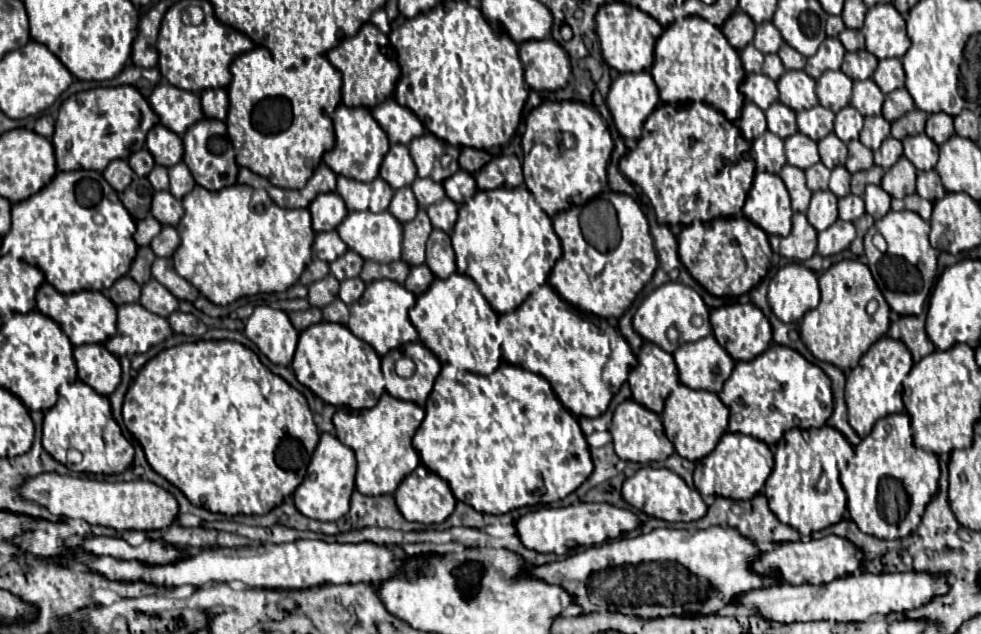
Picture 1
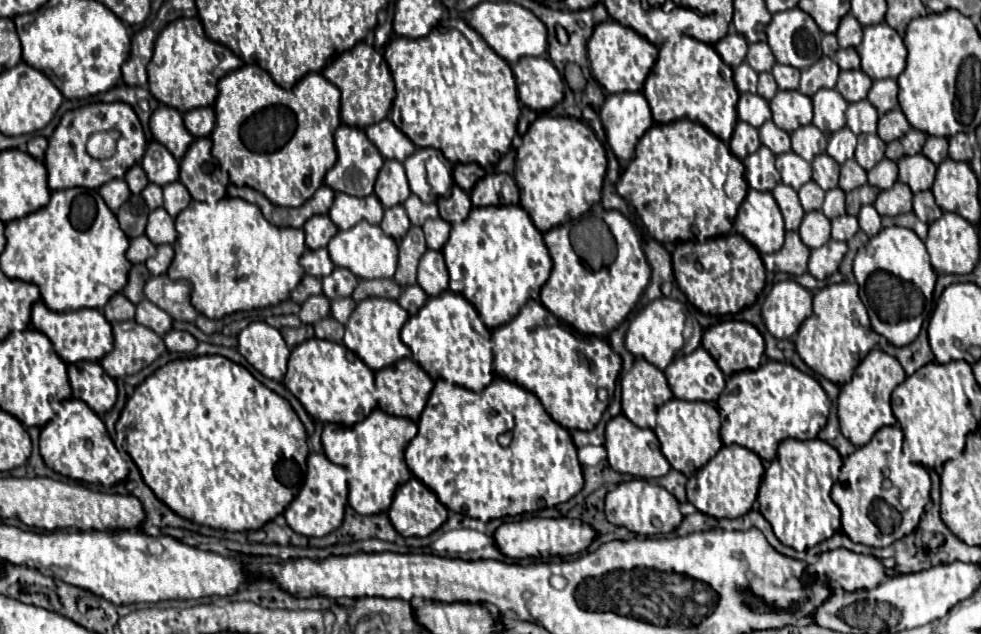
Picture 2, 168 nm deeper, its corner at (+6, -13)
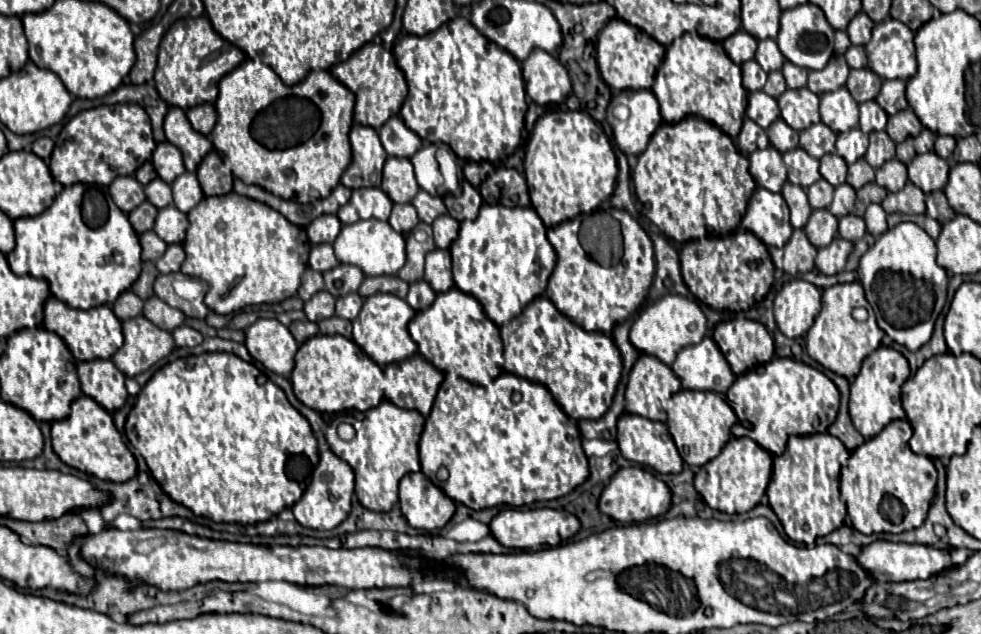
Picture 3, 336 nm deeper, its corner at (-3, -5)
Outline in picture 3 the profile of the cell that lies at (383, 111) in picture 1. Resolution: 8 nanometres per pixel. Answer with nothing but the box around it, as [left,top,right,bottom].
[380,116,422,158]

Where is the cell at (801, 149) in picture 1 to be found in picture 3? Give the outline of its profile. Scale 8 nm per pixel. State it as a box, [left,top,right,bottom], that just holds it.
[784,148,822,188]

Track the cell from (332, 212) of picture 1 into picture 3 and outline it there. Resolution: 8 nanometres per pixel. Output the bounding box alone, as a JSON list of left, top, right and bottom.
[308,214,342,244]

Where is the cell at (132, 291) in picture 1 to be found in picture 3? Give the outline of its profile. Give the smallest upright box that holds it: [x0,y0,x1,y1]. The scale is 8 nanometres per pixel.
[112,292,144,320]

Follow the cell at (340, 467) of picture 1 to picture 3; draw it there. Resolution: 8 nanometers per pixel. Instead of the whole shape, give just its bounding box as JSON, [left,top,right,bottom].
[292,450,354,530]

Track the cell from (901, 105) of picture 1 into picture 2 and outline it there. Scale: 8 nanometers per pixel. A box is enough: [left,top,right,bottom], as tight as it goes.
[877,108,911,142]

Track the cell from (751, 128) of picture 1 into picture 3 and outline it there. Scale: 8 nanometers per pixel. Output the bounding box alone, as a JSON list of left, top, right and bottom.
[738,118,769,156]

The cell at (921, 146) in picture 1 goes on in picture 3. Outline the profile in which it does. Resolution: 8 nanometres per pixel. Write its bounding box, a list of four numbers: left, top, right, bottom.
[908,152,950,194]

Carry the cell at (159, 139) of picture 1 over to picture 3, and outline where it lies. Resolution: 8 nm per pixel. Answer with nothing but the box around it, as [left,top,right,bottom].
[152,142,186,184]

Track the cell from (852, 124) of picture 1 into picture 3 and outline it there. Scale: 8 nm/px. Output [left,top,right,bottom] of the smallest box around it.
[836,128,868,164]

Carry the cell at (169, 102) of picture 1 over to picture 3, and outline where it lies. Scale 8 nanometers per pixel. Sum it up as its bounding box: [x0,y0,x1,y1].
[164,106,214,172]

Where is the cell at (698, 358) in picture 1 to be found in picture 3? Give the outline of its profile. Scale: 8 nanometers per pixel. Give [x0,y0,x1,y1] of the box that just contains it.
[672,336,736,392]

